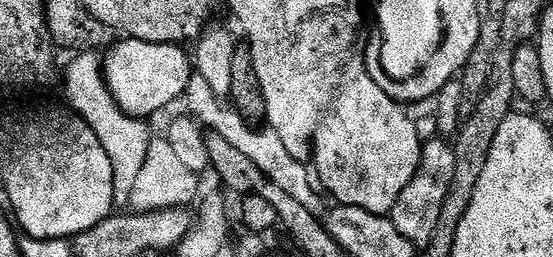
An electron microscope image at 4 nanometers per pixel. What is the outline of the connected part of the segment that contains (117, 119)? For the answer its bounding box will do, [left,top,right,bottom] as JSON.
[64,73,152,207]

